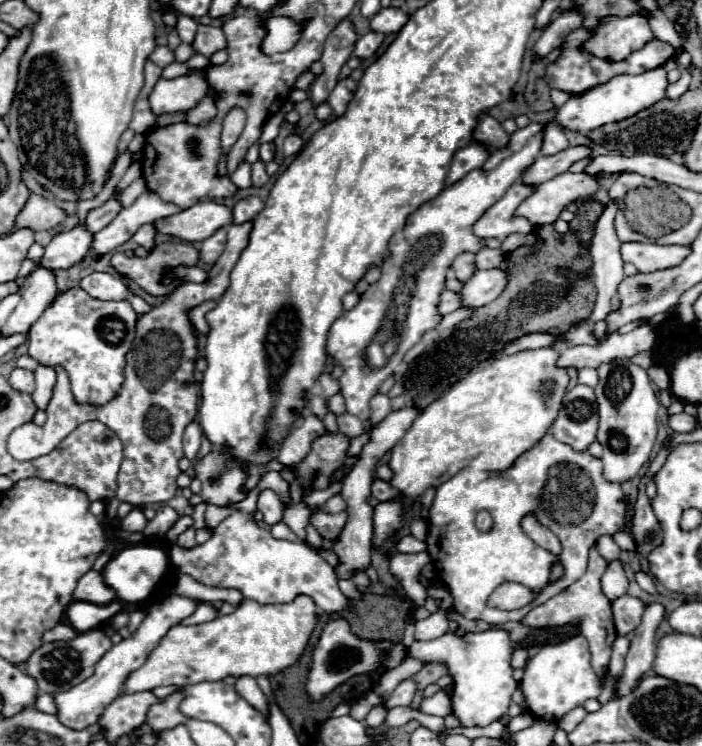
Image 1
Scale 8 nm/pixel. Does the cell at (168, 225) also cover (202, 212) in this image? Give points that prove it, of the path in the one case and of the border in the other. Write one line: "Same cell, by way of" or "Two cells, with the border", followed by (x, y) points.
Same cell, by way of (185, 228)

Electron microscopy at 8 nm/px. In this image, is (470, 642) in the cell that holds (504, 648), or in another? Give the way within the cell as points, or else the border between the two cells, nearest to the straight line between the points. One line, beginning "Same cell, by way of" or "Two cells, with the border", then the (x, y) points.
Same cell, by way of (485, 648)

